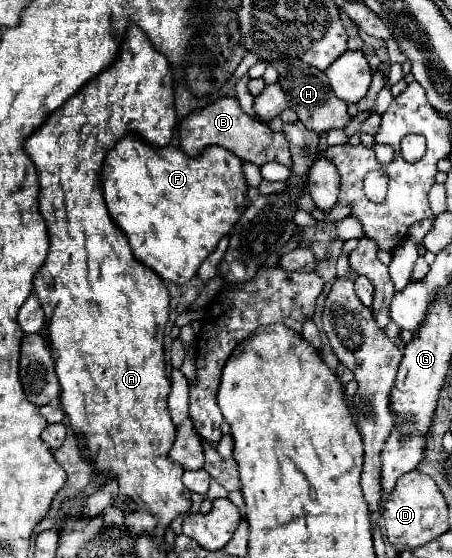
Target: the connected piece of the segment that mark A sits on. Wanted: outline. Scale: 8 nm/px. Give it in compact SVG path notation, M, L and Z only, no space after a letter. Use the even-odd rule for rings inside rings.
M128 26L124 40L120 44L120 52L118 58L106 68L102 70L98 76L94 76L92 80L88 80L78 94L74 94L70 100L66 100L66 104L62 104L56 112L52 112L46 122L34 130L26 140L24 140L24 152L30 156L30 160L36 166L38 172L38 182L40 182L40 192L38 192L38 210L46 222L48 228L48 238L50 238L50 250L48 250L48 258L40 270L34 277L34 291L40 304L48 316L48 332L50 332L50 342L52 342L52 356L56 362L56 374L62 386L62 394L60 394L60 406L68 416L68 424L74 428L74 432L84 434L86 436L86 456L92 458L100 470L110 472L114 478L118 478L120 482L120 492L118 492L118 500L114 506L126 508L124 502L126 498L132 498L138 506L136 512L126 512L126 522L124 526L130 528L130 532L134 534L142 534L142 532L150 532L156 540L164 538L164 530L170 526L170 522L178 516L178 514L186 514L190 510L190 490L182 484L182 474L184 470L168 460L168 452L176 440L176 426L170 418L168 412L168 394L170 394L170 382L166 378L164 372L164 348L162 348L162 334L164 334L164 326L168 320L168 312L170 312L170 296L168 290L162 282L162 278L148 266L144 266L140 260L134 258L128 238L122 234L122 230L118 230L118 226L114 224L114 220L108 214L108 208L104 204L104 194L102 194L102 162L104 156L110 148L110 144L116 144L116 140L120 140L124 134L136 132L138 136L142 136L142 140L146 140L152 146L168 146L174 138L174 128L176 128L176 108L174 108L174 78L172 78L172 66L168 62L168 58L164 54L160 54L150 40L146 38L146 34L136 28L136 26Z

